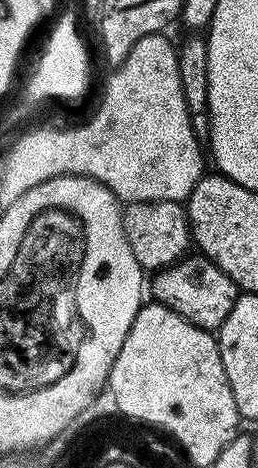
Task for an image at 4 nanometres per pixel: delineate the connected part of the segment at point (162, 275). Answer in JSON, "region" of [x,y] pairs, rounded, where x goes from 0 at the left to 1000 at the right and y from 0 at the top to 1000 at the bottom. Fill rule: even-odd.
{"region":[[[740,541],[690,553],[671,566],[597,581],[578,605],[578,622],[593,628],[597,645],[632,647],[671,660],[717,686],[764,694],[787,707],[845,709],[853,694],[888,677],[903,652],[934,628],[926,611],[876,588],[818,553],[783,541]]]}

